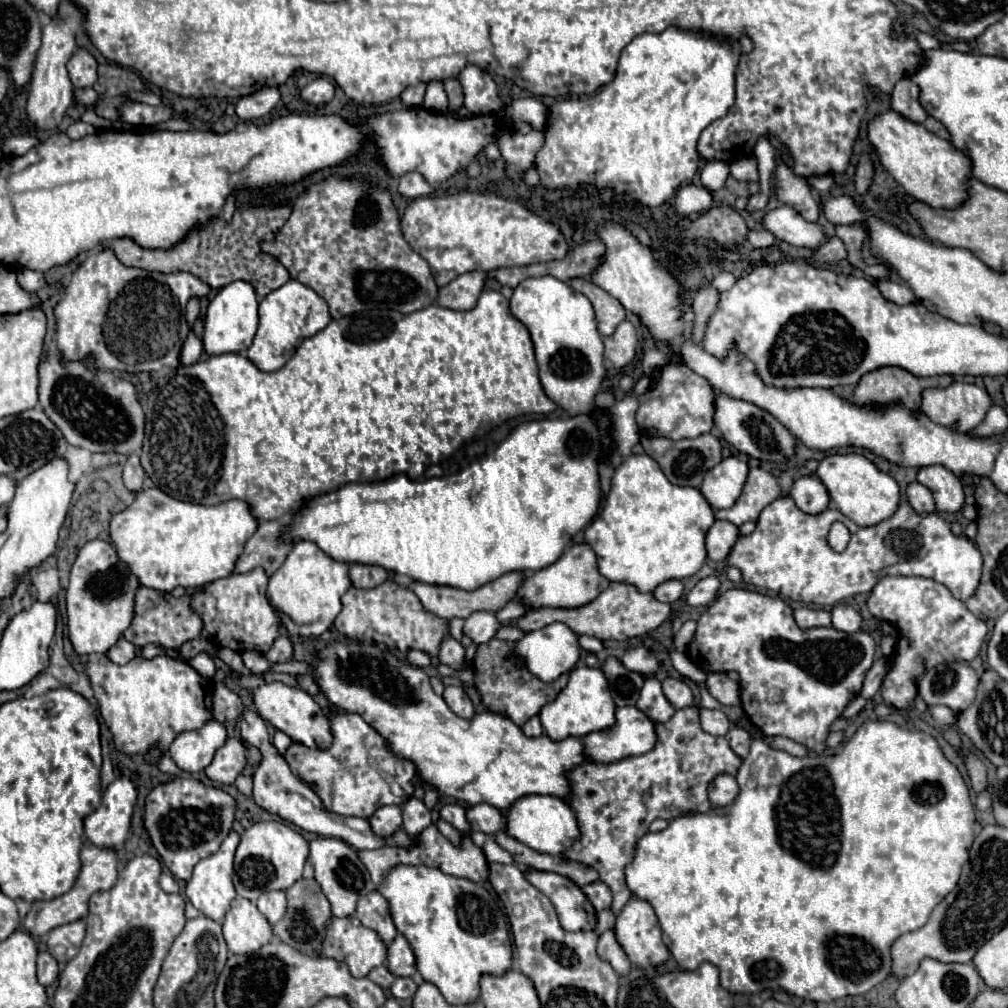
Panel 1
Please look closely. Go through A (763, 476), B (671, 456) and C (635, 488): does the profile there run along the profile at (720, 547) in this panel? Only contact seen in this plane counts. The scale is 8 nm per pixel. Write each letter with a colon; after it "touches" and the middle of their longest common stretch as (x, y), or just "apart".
A: touches (727, 521)
B: apart
C: touches (704, 541)

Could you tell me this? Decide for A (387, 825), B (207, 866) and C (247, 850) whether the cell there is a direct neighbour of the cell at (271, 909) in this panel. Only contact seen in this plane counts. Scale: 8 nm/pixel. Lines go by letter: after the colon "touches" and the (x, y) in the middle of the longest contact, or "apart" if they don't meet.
A: apart
B: apart
C: touches (269, 891)

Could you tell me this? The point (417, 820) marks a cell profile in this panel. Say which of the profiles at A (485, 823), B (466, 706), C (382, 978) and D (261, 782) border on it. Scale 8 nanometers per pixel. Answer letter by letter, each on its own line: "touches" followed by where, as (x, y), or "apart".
A: apart
B: apart
C: apart
D: touches (407, 832)

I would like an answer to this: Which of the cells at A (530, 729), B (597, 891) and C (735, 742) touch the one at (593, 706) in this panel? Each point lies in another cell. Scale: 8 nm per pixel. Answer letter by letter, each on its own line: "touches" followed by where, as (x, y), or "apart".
A: touches (541, 723)
B: apart
C: apart

